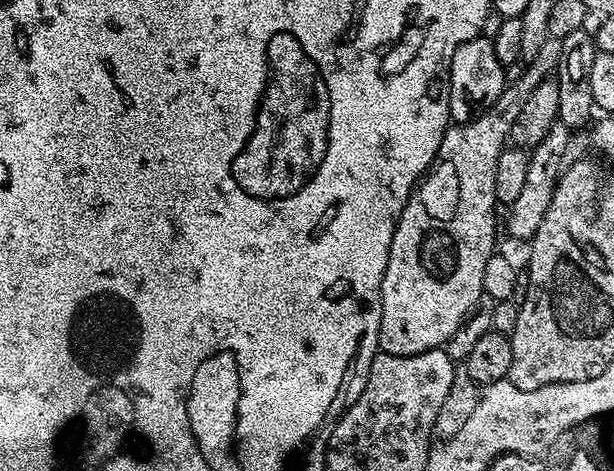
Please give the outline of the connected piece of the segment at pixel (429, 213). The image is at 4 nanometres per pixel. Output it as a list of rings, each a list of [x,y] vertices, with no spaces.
[[[548,36],[534,60],[521,67],[520,77],[513,84],[511,81],[504,93],[481,116],[476,116],[467,124],[453,123],[442,138],[436,162],[412,189],[412,197],[398,218],[394,238],[388,247],[388,265],[380,287],[379,351],[405,356],[447,345],[450,334],[458,330],[466,314],[479,302],[484,291],[482,274],[486,274],[486,262],[490,262],[494,255],[495,248],[492,247],[496,244],[498,203],[494,180],[499,155],[509,143],[512,127],[526,98],[530,98],[538,82],[549,79],[555,73],[561,58],[562,40]]]

